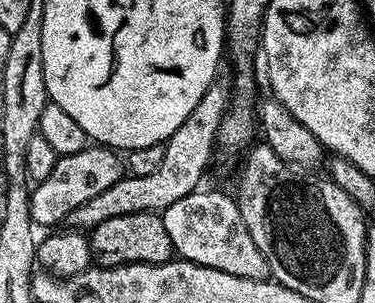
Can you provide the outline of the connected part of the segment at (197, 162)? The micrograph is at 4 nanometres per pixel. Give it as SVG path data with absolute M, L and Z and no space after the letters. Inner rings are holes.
M223 77L216 78L214 83L209 85L205 97L197 101L193 113L185 117L181 129L167 138L165 144L167 152L165 161L155 172L149 173L149 177L137 177L131 175L118 179L105 193L85 201L85 205L77 205L73 213L65 220L68 228L90 233L101 225L101 221L109 221L109 217L125 217L129 213L161 213L173 201L181 201L189 193L193 193L200 186L203 174L211 167L211 158L215 155L217 140L219 137L219 126L225 117L227 108L231 105L233 98L233 87Z

